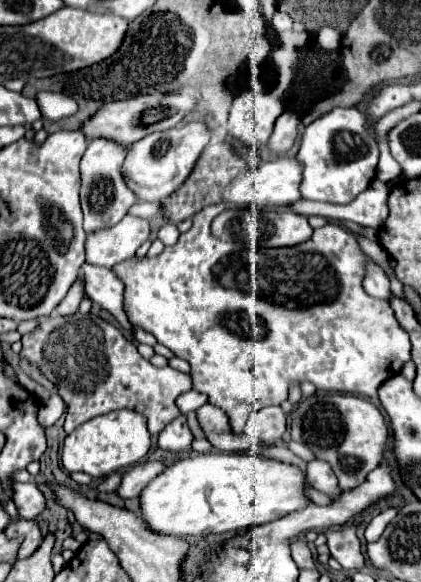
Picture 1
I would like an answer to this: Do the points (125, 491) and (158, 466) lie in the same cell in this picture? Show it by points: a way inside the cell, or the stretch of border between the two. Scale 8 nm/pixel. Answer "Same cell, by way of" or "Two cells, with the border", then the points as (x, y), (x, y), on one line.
Same cell, by way of (141, 477)

